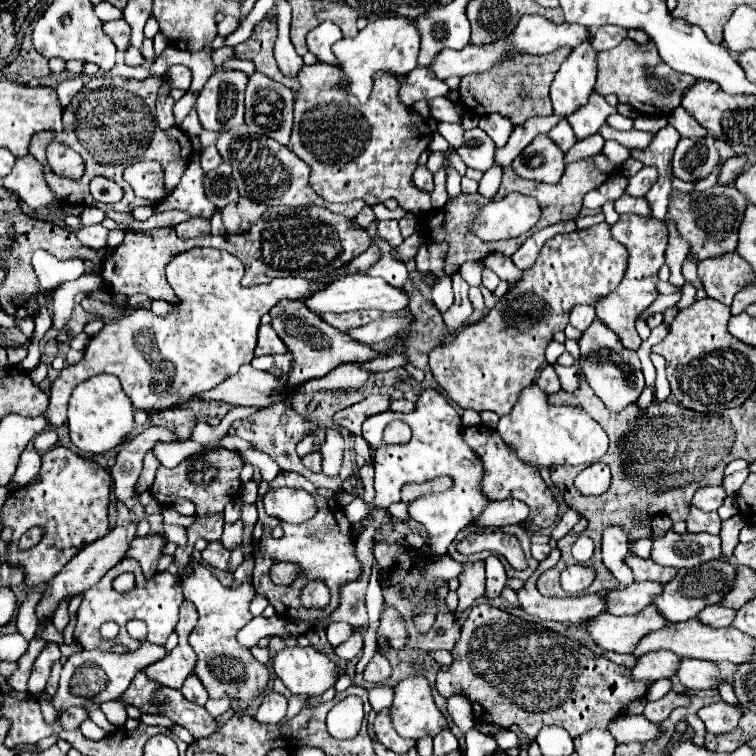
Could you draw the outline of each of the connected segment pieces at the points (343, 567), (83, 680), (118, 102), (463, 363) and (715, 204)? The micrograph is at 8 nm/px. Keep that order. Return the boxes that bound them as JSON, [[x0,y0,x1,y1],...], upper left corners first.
[[253,472,361,622],[49,640,169,712],[29,76,191,212],[429,222,629,416],[667,184,747,262]]

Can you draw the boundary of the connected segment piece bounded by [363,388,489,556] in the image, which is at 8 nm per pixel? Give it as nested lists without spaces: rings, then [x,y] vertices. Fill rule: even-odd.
[[[421,390],[419,400],[415,404],[415,412],[411,414],[397,414],[397,412],[383,412],[377,416],[369,416],[363,424],[363,438],[377,448],[375,454],[375,500],[373,504],[379,508],[387,508],[393,502],[401,500],[401,486],[409,482],[427,482],[437,476],[451,476],[455,486],[443,494],[429,494],[421,496],[413,504],[409,504],[409,514],[413,520],[421,522],[429,534],[429,548],[441,556],[447,552],[449,544],[463,530],[475,516],[479,516],[489,500],[481,494],[481,476],[483,466],[479,456],[463,442],[461,438],[461,416],[459,412],[437,392],[437,390]],[[393,420],[403,420],[411,426],[413,438],[407,444],[389,446],[383,444],[383,430]]]

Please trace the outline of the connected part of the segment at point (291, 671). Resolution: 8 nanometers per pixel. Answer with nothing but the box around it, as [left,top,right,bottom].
[271,646,337,696]

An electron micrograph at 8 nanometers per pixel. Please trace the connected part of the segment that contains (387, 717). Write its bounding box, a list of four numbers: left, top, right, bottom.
[373,708,415,752]

